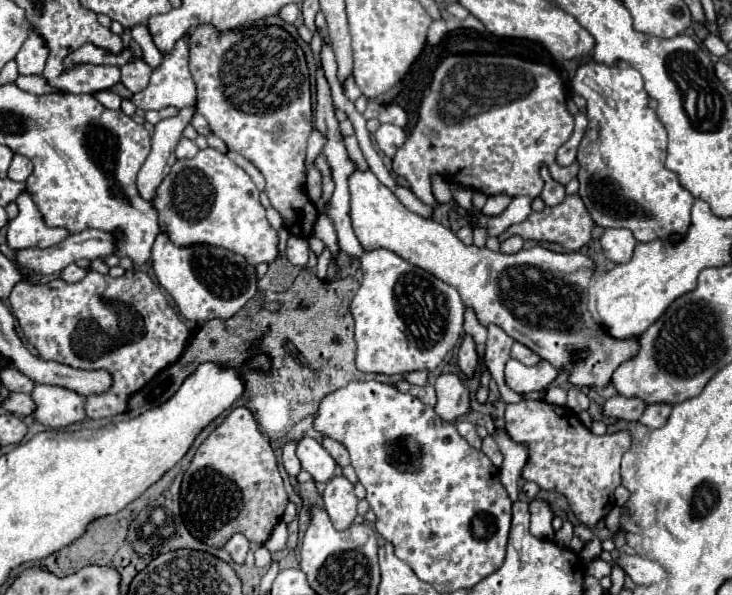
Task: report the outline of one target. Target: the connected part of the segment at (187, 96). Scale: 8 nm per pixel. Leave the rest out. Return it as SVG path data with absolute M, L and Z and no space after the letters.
M182 38L176 48L164 54L160 68L152 72L146 90L132 96L142 110L162 110L166 106L188 108L196 104L196 84L188 70L188 42Z

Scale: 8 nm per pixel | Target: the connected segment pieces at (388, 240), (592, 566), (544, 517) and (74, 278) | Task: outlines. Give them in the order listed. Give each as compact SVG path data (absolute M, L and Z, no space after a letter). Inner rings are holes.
M356 170L350 180L350 194L352 194L352 228L360 240L360 244L368 250L372 248L386 248L408 260L410 264L434 274L442 282L454 286L460 292L460 298L466 308L472 308L476 312L476 318L482 326L496 324L500 326L508 336L512 336L516 342L528 346L532 352L536 352L542 360L548 360L556 370L568 372L570 384L582 388L582 386L600 386L606 388L612 382L614 370L634 358L638 354L638 338L612 338L606 328L590 314L588 310L588 282L594 274L594 260L590 260L584 254L570 252L570 254L556 254L546 248L534 246L528 250L520 250L518 254L502 254L492 252L488 248L478 248L474 244L464 246L462 240L446 226L420 218L418 214L410 212L400 204L400 200L384 186L380 180L368 170L360 172Z
M592 560L586 570L588 570L588 574L592 574L594 578L602 578L602 576L608 576L608 574L610 574L610 566L612 566L612 564L608 564L608 562Z
M534 498L530 502L530 534L536 538L552 540L554 538L552 520L554 520L552 506L542 498Z
M68 264L68 266L60 272L60 278L66 280L66 282L78 282L78 280L82 280L86 274L88 274L88 268L78 268L76 264Z

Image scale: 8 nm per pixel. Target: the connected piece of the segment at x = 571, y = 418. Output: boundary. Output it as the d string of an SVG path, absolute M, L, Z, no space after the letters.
M524 400L518 404L508 404L508 424L506 430L514 442L522 442L528 448L528 460L522 468L522 478L536 482L544 490L556 490L566 494L572 512L576 518L586 524L594 526L602 520L614 506L614 490L620 486L620 460L624 452L630 450L630 434L604 434L596 436L578 420L578 416L566 406L554 406L544 400Z

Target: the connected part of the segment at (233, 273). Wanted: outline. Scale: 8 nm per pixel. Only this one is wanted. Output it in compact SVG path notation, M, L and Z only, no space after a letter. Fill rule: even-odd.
M160 232L152 246L152 266L158 282L174 298L180 314L194 322L214 318L228 320L256 294L256 268L252 268L244 256L226 248L208 244L176 246L166 232Z

